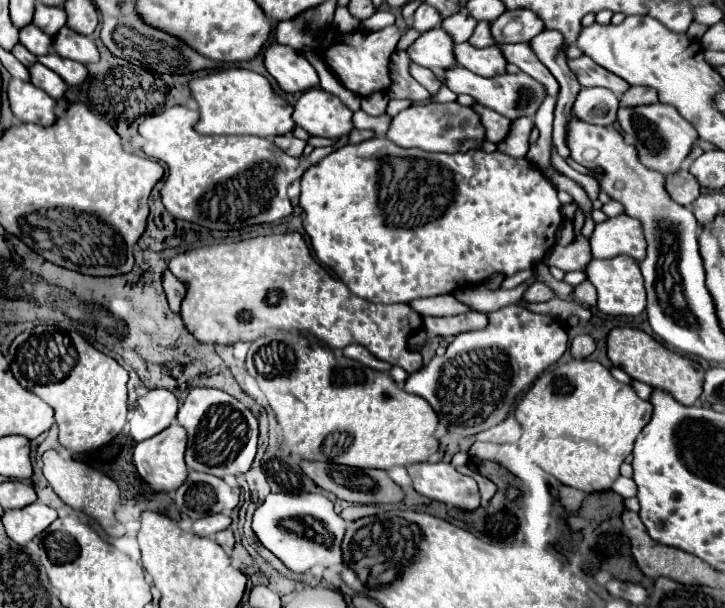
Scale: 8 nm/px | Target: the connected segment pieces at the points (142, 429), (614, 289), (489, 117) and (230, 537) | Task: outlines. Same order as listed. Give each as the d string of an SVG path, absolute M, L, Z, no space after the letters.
M156 388L140 396L132 416L130 436L134 442L142 442L166 430L176 420L178 400L170 390Z
M614 256L614 258L592 258L584 270L588 282L598 292L596 308L610 316L638 316L646 308L646 292L644 280L640 274L640 266L630 256Z
M476 104L474 110L482 118L482 124L486 128L486 140L490 140L494 144L500 144L508 136L508 132L510 132L510 120L500 116L498 112L486 108L486 106L480 106L480 104Z
M222 530L222 532L218 532L216 536L214 536L214 540L230 554L232 552L232 548L234 548L234 534L232 534L232 530Z

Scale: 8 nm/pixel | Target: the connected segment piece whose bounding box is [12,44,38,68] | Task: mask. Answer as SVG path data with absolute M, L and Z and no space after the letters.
M16 44L16 46L14 46L14 50L12 50L12 54L14 54L14 56L16 56L16 58L26 66L26 68L30 68L32 64L36 64L36 62L38 62L38 60L36 60L36 56L34 56L34 54L30 54L22 44Z

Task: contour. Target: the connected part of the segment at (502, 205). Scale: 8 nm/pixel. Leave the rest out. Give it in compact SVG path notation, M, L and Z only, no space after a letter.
M360 142L360 144L346 144L320 160L316 166L310 166L302 180L302 194L300 206L304 210L304 230L310 236L314 252L318 260L330 268L348 288L352 294L374 302L374 304L398 304L398 302L412 302L416 298L428 296L442 296L450 294L460 286L474 286L488 282L494 274L512 276L520 270L534 268L538 262L544 260L548 250L556 244L556 232L562 224L560 214L560 200L556 196L554 184L546 178L542 170L532 166L526 158L512 158L502 152L484 152L484 150L468 150L464 154L434 154L424 152L420 148L400 148L390 142Z

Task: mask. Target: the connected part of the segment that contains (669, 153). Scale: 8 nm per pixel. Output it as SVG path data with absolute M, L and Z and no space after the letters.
M650 104L640 108L620 108L618 110L618 122L624 130L624 138L636 146L640 162L646 168L652 168L660 174L674 174L680 170L680 164L688 154L692 152L694 142L698 140L696 128L692 128L690 122L686 122L676 108L670 108L666 104Z

